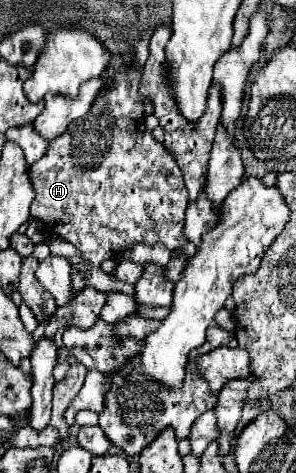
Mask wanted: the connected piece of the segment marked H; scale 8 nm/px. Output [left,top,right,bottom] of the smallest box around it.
[30,60,188,266]

